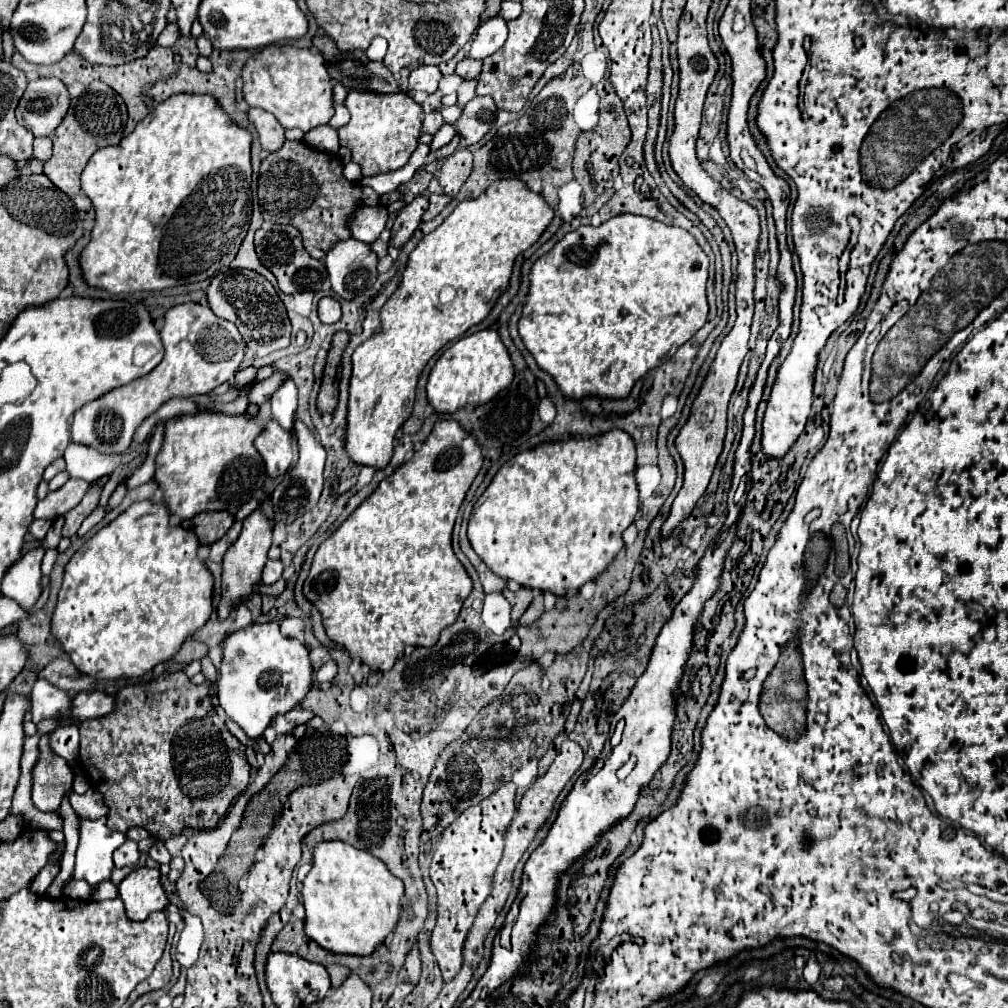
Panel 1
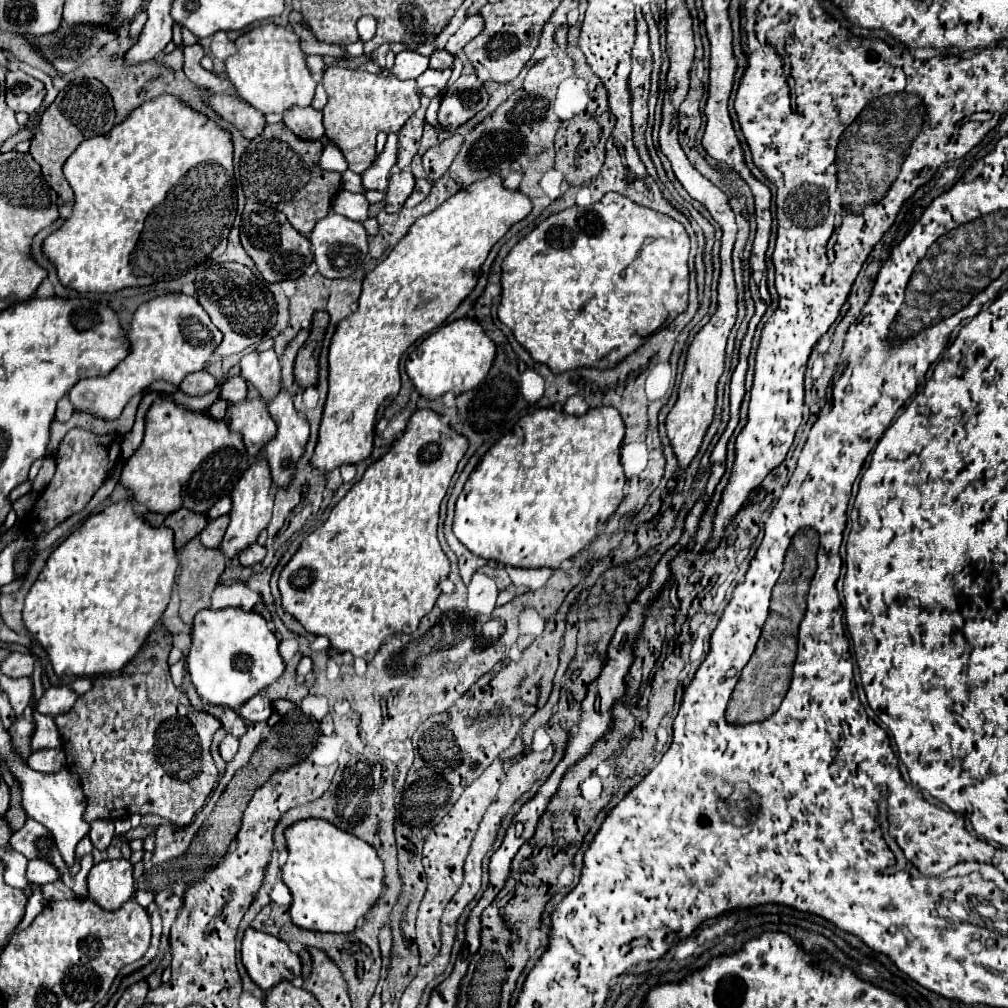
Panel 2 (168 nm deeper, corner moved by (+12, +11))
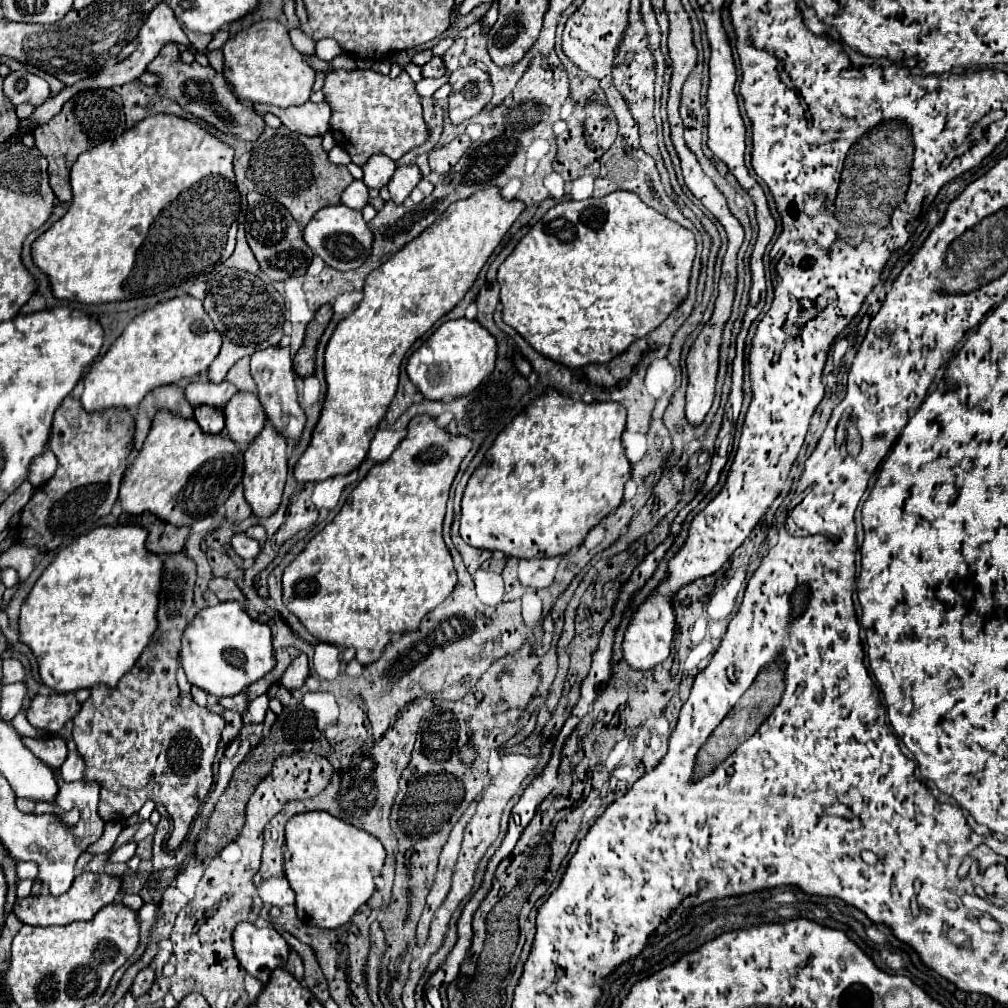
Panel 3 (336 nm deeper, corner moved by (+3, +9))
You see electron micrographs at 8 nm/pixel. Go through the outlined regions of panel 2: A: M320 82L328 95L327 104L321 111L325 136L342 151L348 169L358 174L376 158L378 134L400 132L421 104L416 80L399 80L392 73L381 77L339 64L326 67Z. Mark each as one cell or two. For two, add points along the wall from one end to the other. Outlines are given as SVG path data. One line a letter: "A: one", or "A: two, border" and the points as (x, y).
A: one

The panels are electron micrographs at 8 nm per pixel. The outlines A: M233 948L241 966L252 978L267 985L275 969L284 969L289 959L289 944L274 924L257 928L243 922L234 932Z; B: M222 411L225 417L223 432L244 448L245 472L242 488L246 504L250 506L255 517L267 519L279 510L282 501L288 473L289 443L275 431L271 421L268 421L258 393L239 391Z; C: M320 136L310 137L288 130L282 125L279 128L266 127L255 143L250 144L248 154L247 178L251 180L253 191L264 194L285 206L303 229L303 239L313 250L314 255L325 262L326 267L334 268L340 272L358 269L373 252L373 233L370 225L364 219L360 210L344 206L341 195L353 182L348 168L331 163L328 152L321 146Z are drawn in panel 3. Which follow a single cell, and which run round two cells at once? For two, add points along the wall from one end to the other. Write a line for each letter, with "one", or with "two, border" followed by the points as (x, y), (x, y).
A: one
B: two, border (268, 421), (258, 435), (245, 448)
C: two, border (340, 203), (321, 208), (302, 227)

